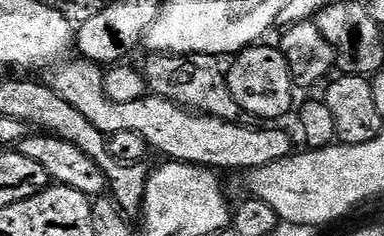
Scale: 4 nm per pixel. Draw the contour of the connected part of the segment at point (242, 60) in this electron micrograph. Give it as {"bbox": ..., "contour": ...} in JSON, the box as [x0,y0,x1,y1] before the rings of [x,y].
{"bbox":[226,43,296,123],"contour":[[[267,43],[249,45],[233,58],[234,61],[226,69],[228,87],[232,91],[232,99],[240,103],[243,114],[259,117],[259,122],[274,123],[277,117],[282,117],[290,108],[293,110],[296,86],[288,71],[288,59],[284,59],[281,48],[274,49]]]}

